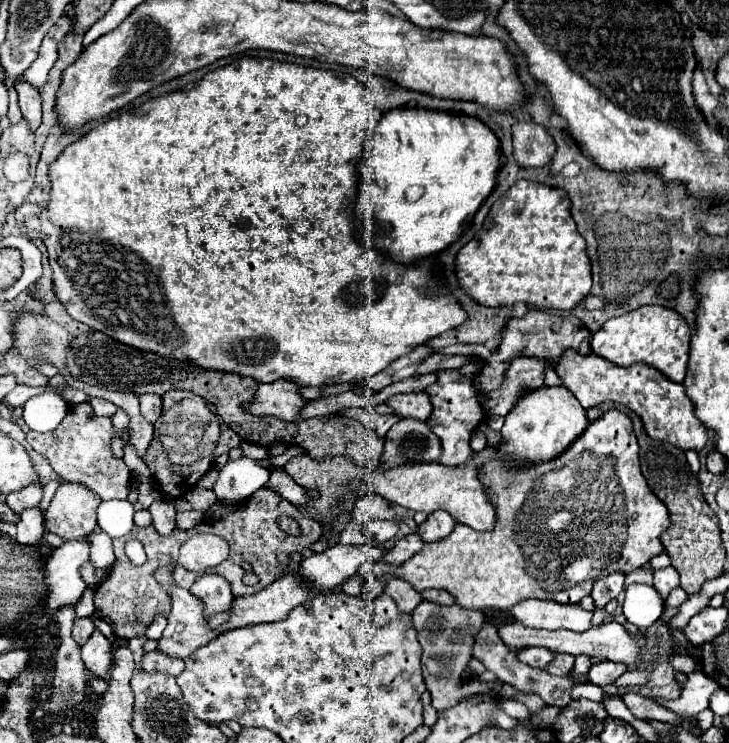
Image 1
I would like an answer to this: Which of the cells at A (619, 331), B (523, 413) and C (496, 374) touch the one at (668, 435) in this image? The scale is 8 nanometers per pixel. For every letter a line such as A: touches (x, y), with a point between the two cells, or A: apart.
A: touches (638, 362)
B: touches (574, 396)
C: touches (574, 351)

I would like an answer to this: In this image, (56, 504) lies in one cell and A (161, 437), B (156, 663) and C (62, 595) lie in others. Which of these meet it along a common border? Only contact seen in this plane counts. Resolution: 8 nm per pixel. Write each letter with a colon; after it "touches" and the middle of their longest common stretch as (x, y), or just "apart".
A: apart
B: apart
C: touches (76, 539)

